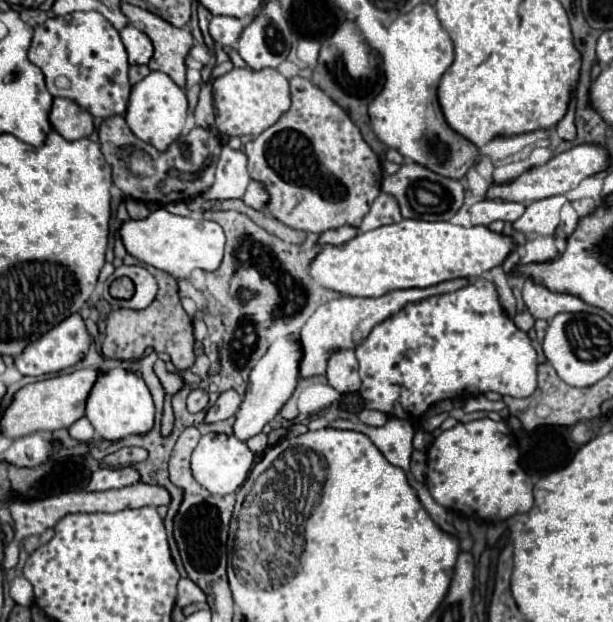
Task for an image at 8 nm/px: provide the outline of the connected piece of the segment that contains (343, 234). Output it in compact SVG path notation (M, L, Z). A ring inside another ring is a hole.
M343 226L343 228L335 228L335 230L327 230L319 236L319 246L325 246L325 244L331 244L331 246L341 246L345 244L347 240L355 238L357 236L357 228L351 228L351 226Z

